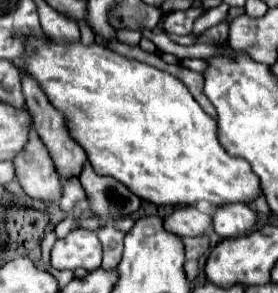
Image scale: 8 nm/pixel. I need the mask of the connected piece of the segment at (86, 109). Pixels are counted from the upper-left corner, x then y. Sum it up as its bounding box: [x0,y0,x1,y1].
[16,35,260,207]

